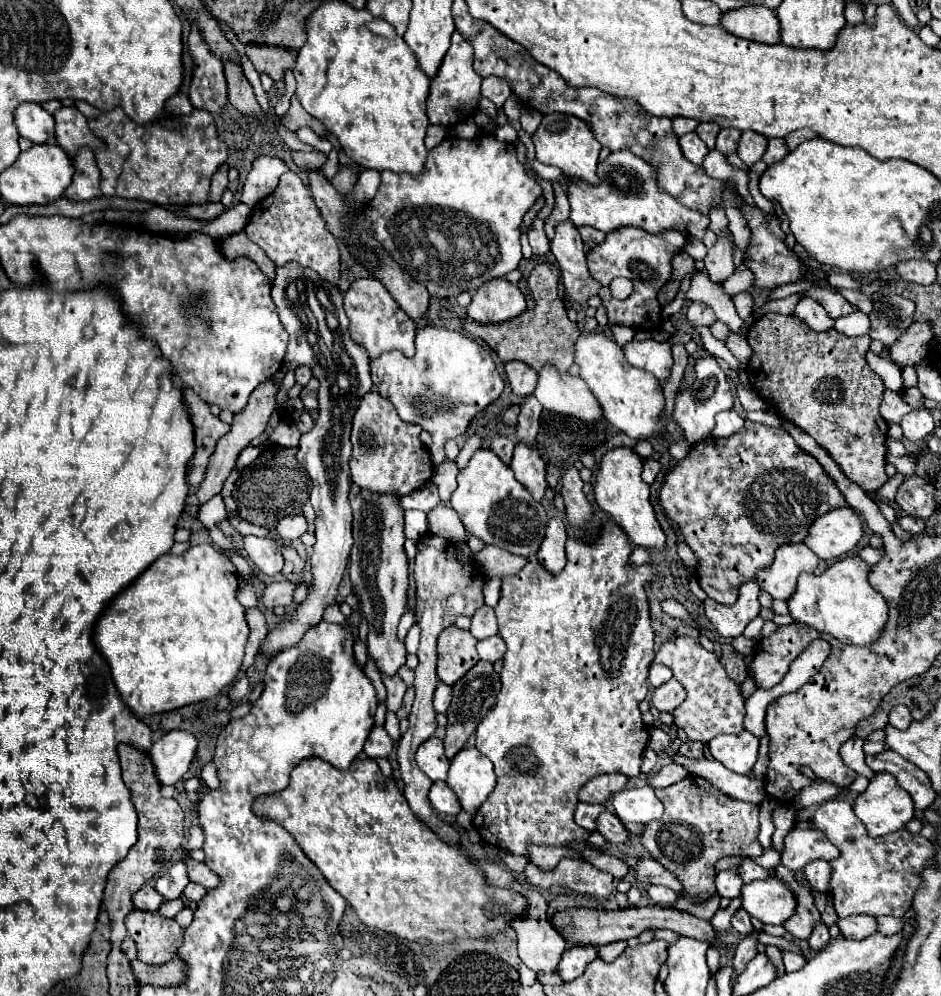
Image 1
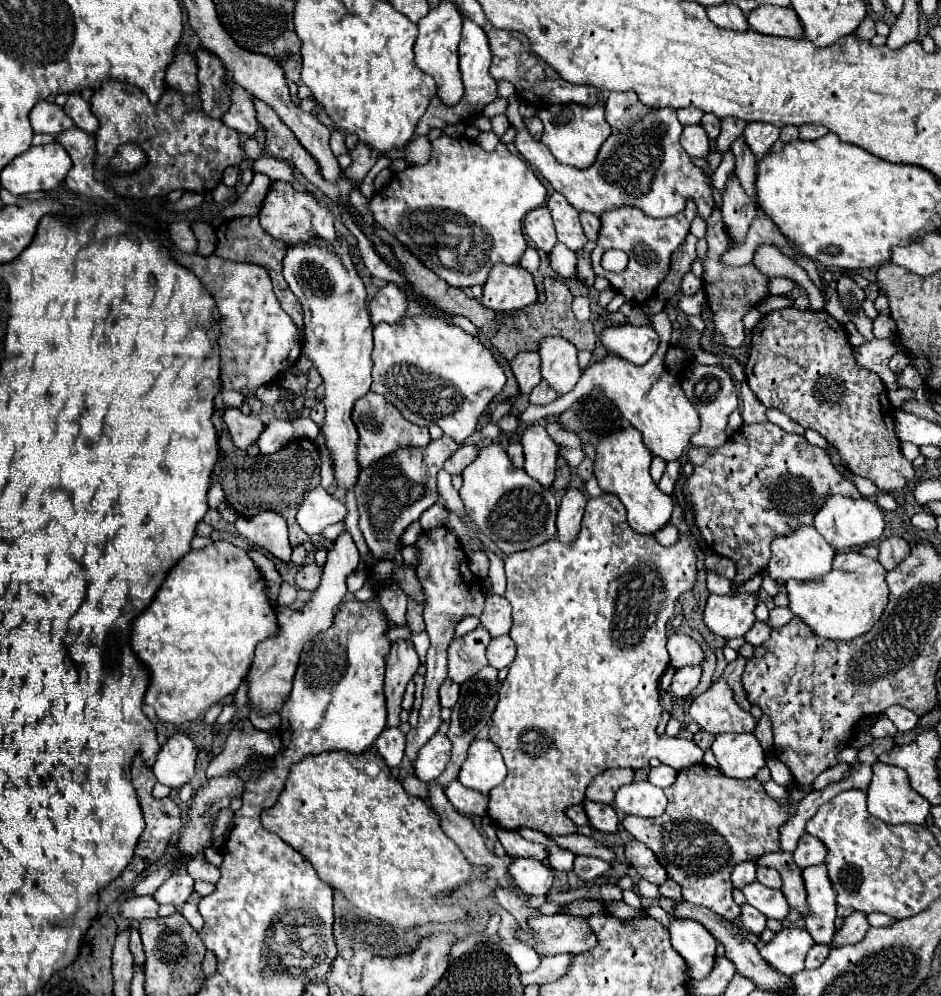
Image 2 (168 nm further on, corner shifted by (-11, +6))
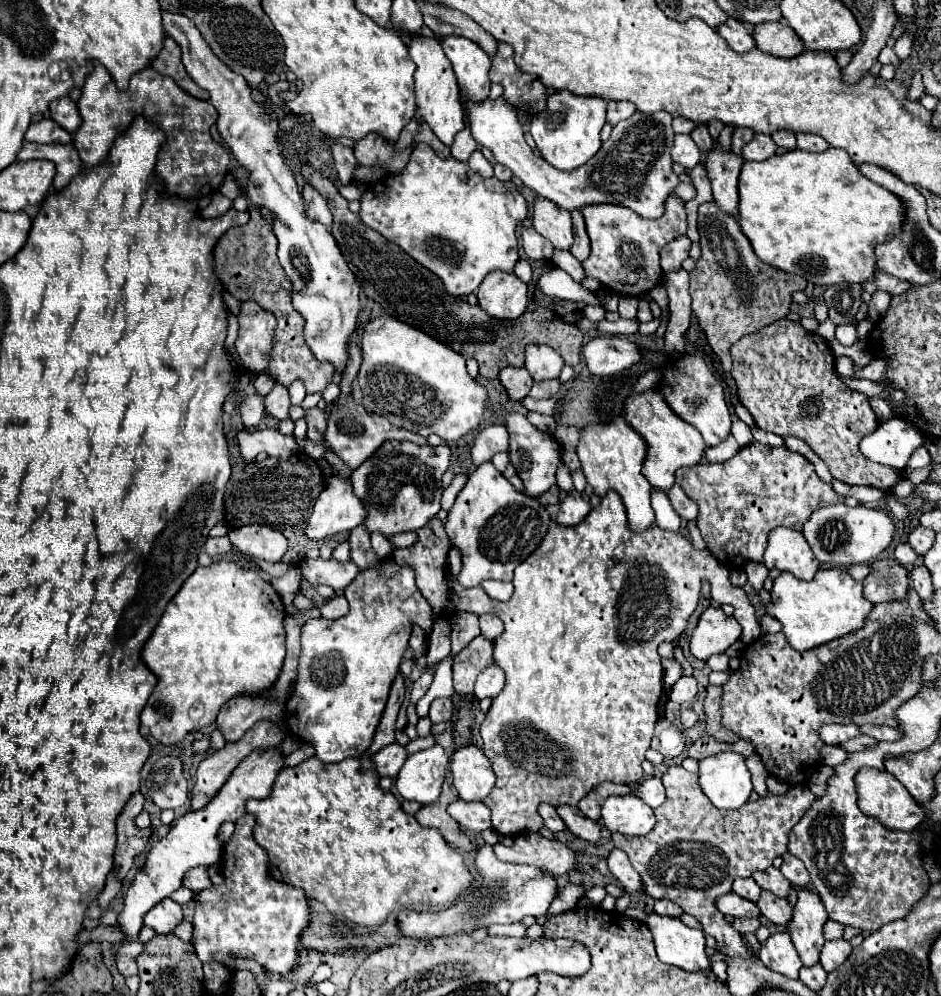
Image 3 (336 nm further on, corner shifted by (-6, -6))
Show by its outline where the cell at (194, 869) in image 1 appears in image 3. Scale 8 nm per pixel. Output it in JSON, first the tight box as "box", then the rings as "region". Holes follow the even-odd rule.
{"box":[184,867,210,893],"region":[[[198,867],[198,869],[190,869],[184,877],[184,887],[192,889],[194,893],[210,887],[210,879],[208,879],[208,873],[206,873],[206,867]]]}

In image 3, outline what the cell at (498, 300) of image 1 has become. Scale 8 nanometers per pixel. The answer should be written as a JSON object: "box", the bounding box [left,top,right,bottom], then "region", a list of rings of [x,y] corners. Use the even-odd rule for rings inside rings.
{"box":[478,271,528,319],"region":[[[492,271],[478,287],[478,305],[494,319],[518,319],[528,307],[528,289],[514,273]]]}

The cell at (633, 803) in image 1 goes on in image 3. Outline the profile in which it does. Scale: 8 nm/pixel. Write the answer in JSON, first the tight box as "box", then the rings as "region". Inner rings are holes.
{"box":[602,793,656,835],"region":[[[634,793],[610,795],[602,805],[602,823],[612,833],[646,835],[654,829],[656,817],[652,807]]]}

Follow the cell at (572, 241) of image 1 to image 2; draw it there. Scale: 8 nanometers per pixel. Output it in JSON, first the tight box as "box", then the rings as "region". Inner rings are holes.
{"box":[547,191,587,251],"region":[[[557,191],[547,199],[547,209],[551,213],[557,239],[565,243],[571,251],[581,249],[587,243],[587,237],[579,223],[579,211],[573,209],[571,203]]]}

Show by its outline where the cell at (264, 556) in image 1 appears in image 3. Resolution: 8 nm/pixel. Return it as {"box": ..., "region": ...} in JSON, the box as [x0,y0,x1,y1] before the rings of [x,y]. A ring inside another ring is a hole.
{"box":[228,525,286,563],"region":[[[244,525],[228,533],[230,543],[244,555],[278,563],[286,553],[286,537],[268,525]]]}

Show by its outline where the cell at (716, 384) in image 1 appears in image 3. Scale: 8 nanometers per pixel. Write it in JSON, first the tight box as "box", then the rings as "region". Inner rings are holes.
{"box":[658,355,730,447],"region":[[[686,355],[682,361],[674,361],[670,367],[662,371],[662,383],[658,387],[666,399],[666,403],[672,407],[674,413],[678,413],[684,421],[694,425],[702,437],[706,447],[714,447],[720,441],[724,441],[730,433],[730,411],[724,399],[724,389],[704,363],[704,359]]]}

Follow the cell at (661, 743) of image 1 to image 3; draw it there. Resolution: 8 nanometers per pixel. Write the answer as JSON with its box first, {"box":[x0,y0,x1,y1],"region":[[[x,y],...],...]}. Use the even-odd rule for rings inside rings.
{"box":[650,719,686,759],"region":[[[660,719],[656,723],[650,747],[660,751],[666,759],[674,759],[674,757],[678,757],[684,751],[686,737],[684,737],[684,733],[678,727],[668,723],[666,719]]]}

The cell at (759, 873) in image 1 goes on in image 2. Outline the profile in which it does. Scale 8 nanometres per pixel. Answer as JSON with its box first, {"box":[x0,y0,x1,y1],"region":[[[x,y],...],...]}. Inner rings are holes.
{"box":[757,867,781,889],"region":[[[757,867],[757,881],[771,889],[781,889],[781,877],[771,867]]]}

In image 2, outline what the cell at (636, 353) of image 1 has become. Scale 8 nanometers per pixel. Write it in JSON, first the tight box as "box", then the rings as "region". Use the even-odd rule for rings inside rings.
{"box":[601,325,659,365],"region":[[[609,325],[601,331],[601,345],[635,365],[645,365],[659,347],[659,335],[651,325]]]}

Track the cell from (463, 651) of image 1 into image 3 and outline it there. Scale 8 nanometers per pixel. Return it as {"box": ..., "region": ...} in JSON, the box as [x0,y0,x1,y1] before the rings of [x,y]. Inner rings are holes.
{"box":[454,635,494,695],"region":[[[478,635],[472,639],[454,659],[454,691],[458,695],[472,695],[478,673],[482,673],[492,663],[494,645]]]}

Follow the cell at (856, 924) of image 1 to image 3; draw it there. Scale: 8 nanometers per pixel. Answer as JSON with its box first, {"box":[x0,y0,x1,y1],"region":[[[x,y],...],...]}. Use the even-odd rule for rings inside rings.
{"box":[820,939,852,971],"region":[[[836,939],[836,941],[826,941],[820,953],[820,963],[826,971],[836,969],[846,961],[846,957],[852,953],[852,945],[846,939]]]}

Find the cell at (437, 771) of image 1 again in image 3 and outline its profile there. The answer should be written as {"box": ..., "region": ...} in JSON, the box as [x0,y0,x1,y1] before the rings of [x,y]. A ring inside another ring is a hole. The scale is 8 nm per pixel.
{"box":[398,745,450,805],"region":[[[440,745],[412,753],[398,773],[398,793],[408,801],[430,805],[440,795],[448,761],[450,757]]]}

